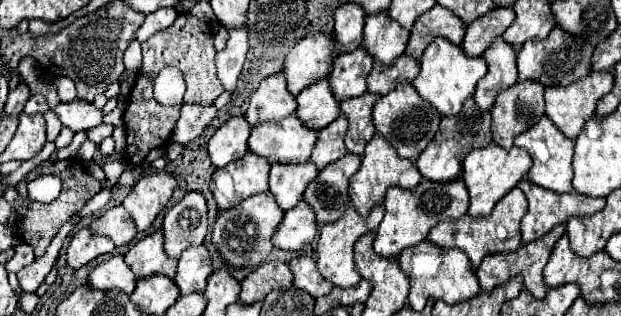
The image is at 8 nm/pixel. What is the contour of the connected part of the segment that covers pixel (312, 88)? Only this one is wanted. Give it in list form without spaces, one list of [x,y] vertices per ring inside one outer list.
[[[327,79],[309,85],[295,99],[297,99],[295,113],[307,129],[315,129],[315,131],[325,129],[331,121],[339,117],[339,103],[333,99]]]

